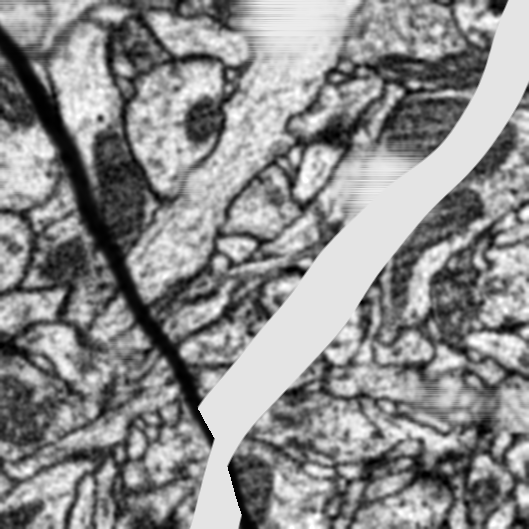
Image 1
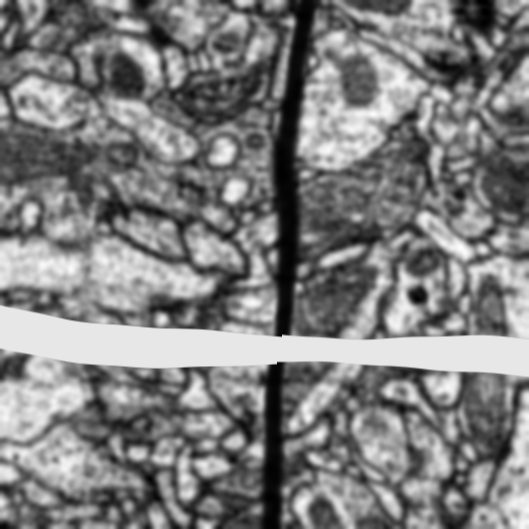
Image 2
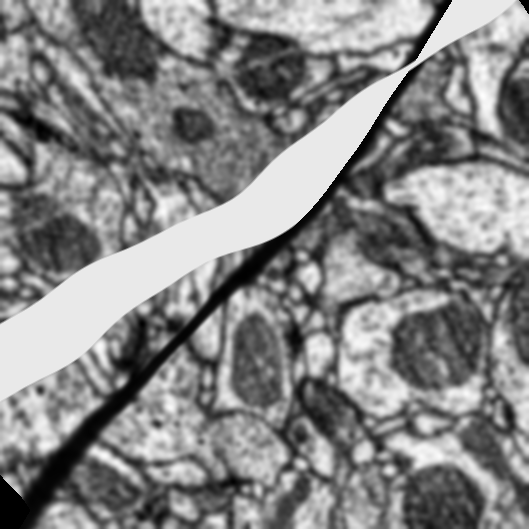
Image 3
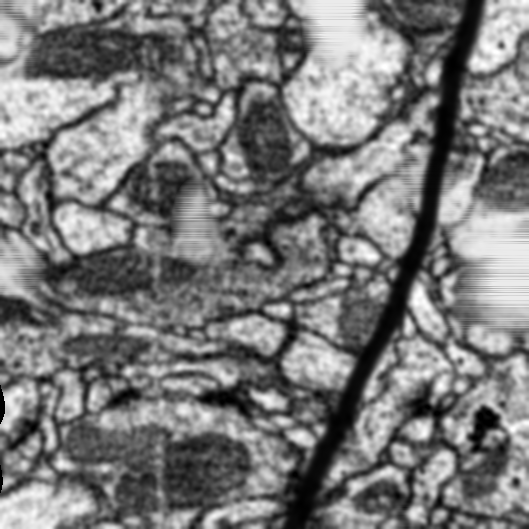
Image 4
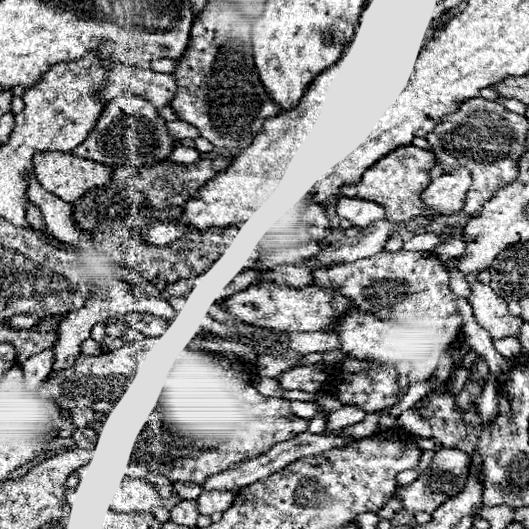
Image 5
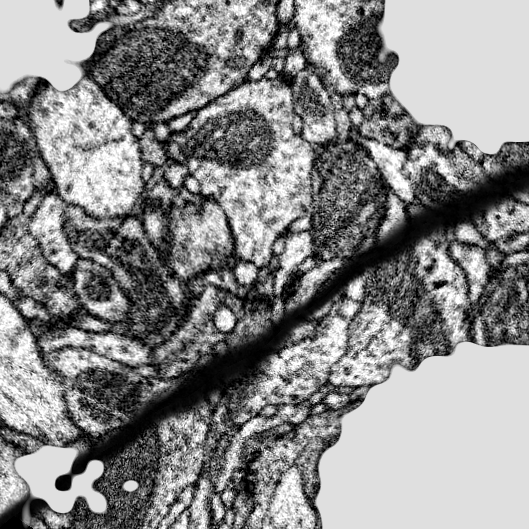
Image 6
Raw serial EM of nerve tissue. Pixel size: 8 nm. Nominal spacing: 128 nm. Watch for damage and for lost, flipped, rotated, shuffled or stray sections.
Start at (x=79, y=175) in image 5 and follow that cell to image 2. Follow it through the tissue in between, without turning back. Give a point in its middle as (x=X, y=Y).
(x=49, y=105)

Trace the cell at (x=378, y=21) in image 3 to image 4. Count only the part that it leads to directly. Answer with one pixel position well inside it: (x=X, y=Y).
(x=96, y=154)

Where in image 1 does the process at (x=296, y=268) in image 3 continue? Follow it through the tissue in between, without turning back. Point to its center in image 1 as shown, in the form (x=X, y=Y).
(x=240, y=248)

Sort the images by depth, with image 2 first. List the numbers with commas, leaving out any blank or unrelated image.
2, 6, 3, 4, 5, 1

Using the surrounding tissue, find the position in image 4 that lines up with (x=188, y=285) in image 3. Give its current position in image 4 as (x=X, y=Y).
(x=239, y=368)

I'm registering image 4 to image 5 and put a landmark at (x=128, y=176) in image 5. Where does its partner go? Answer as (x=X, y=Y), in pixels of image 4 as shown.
(x=150, y=240)

